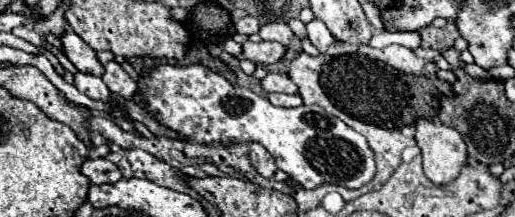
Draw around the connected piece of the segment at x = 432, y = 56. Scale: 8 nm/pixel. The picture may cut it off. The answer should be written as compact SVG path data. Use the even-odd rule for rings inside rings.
M418 48L418 50L416 50L416 54L418 54L418 56L422 56L424 60L428 60L428 62L438 64L438 68L442 68L442 70L453 70L453 67L446 62L446 58L442 56L442 52L438 52L438 50L424 50L424 48Z

